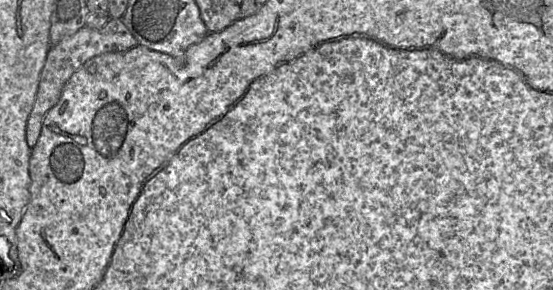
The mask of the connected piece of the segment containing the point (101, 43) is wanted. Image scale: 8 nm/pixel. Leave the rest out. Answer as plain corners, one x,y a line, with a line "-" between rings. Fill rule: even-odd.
110,18
102,29
85,26
75,34
51,46
40,74
36,99
27,120
26,141
30,149
37,143
45,115
59,101
67,81
87,60
110,52
127,51
138,45
137,39
128,30
122,19

